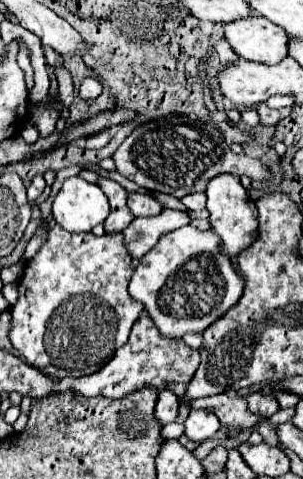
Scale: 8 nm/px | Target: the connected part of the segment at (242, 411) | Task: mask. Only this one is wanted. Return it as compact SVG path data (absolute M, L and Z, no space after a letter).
M227 394L199 398L191 404L191 408L211 410L221 420L221 424L227 426L229 430L235 430L235 428L249 430L255 424L259 424L261 420L265 420L265 418L257 418L257 414L249 412L249 406L247 406L245 398L231 398Z

